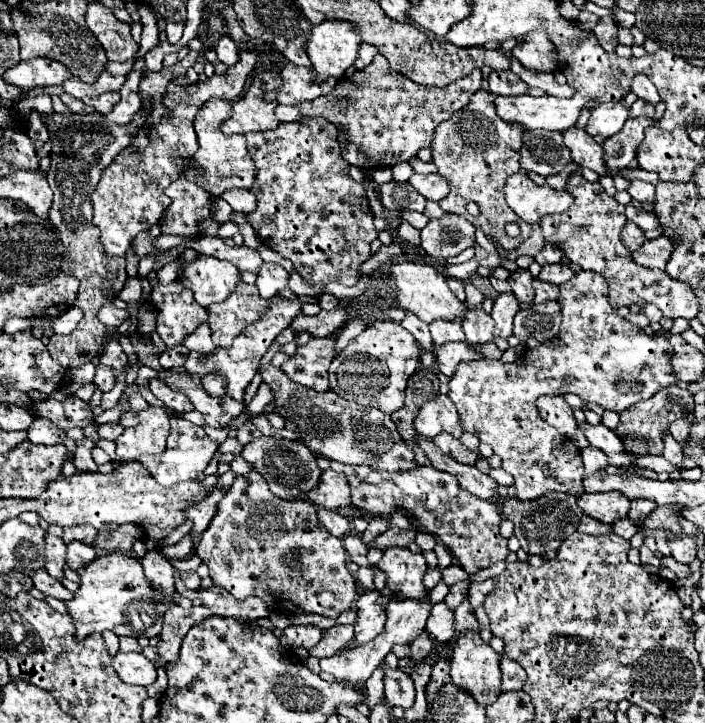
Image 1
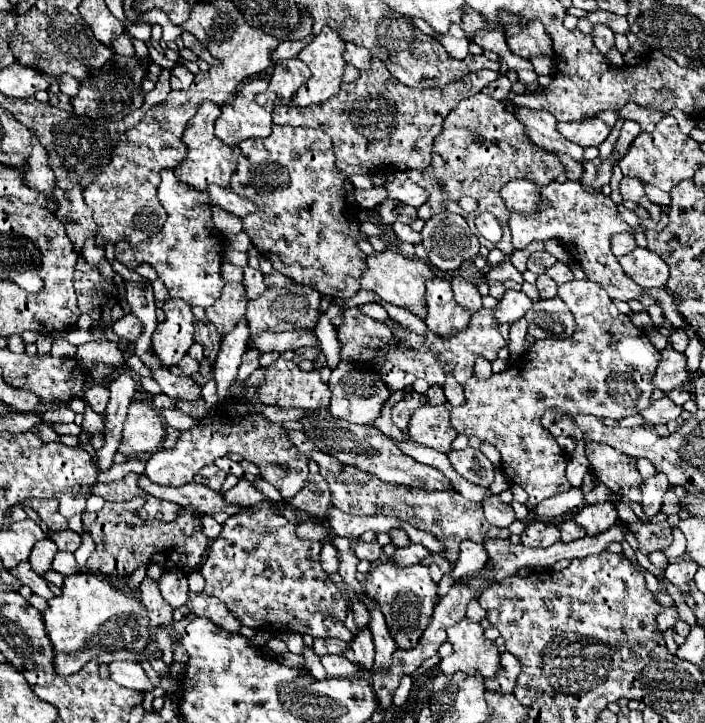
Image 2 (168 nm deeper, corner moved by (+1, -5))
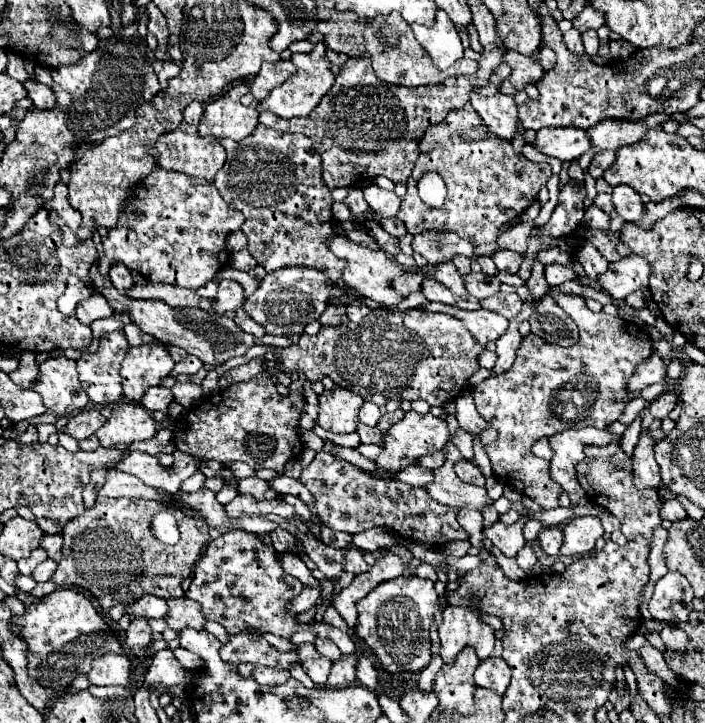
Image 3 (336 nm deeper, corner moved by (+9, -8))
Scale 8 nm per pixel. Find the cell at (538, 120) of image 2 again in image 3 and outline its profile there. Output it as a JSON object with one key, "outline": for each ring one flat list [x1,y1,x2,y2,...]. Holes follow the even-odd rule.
{"outline":[[479,93,471,95,473,109,481,115,485,125,501,139,513,139,519,133,517,105,511,95,497,93,493,97,483,97]]}

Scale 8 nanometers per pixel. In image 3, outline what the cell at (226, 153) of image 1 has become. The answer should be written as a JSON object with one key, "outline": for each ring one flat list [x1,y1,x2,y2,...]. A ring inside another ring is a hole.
{"outline":[[189,103,183,111,183,123,171,131,171,133,165,133,157,139,155,147,151,149,151,155,155,155,157,159,157,165,165,171,179,171,179,173,185,173,185,175,191,175,191,177,203,177,203,179,209,179,213,181,217,171,223,167,225,163,225,149,223,145,213,139,213,137,201,137,197,127,199,127,199,121,201,121,201,111,203,111,203,105,201,103]]}

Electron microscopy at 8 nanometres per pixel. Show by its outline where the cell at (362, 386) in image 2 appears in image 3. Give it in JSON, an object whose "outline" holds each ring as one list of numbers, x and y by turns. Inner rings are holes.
{"outline":[[345,387,323,391,319,395,317,423,331,433,353,433,359,423,359,409,365,401]]}

